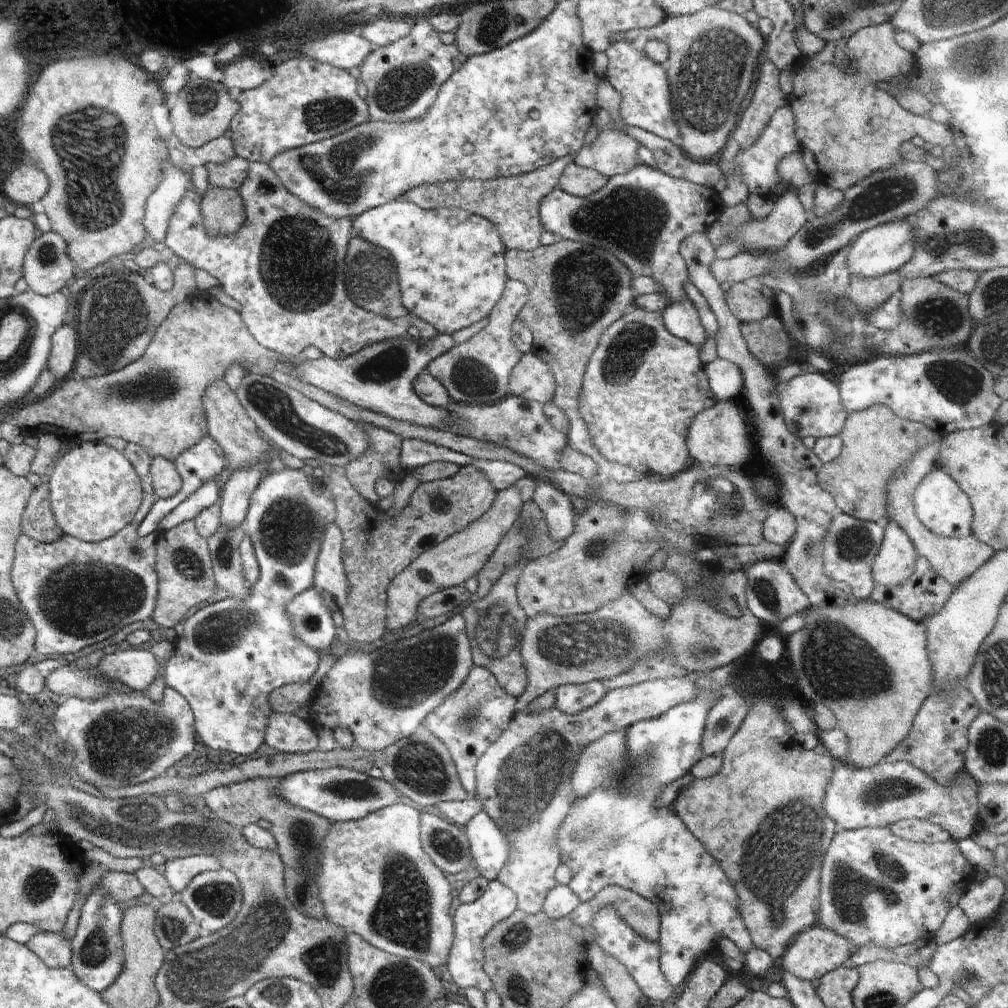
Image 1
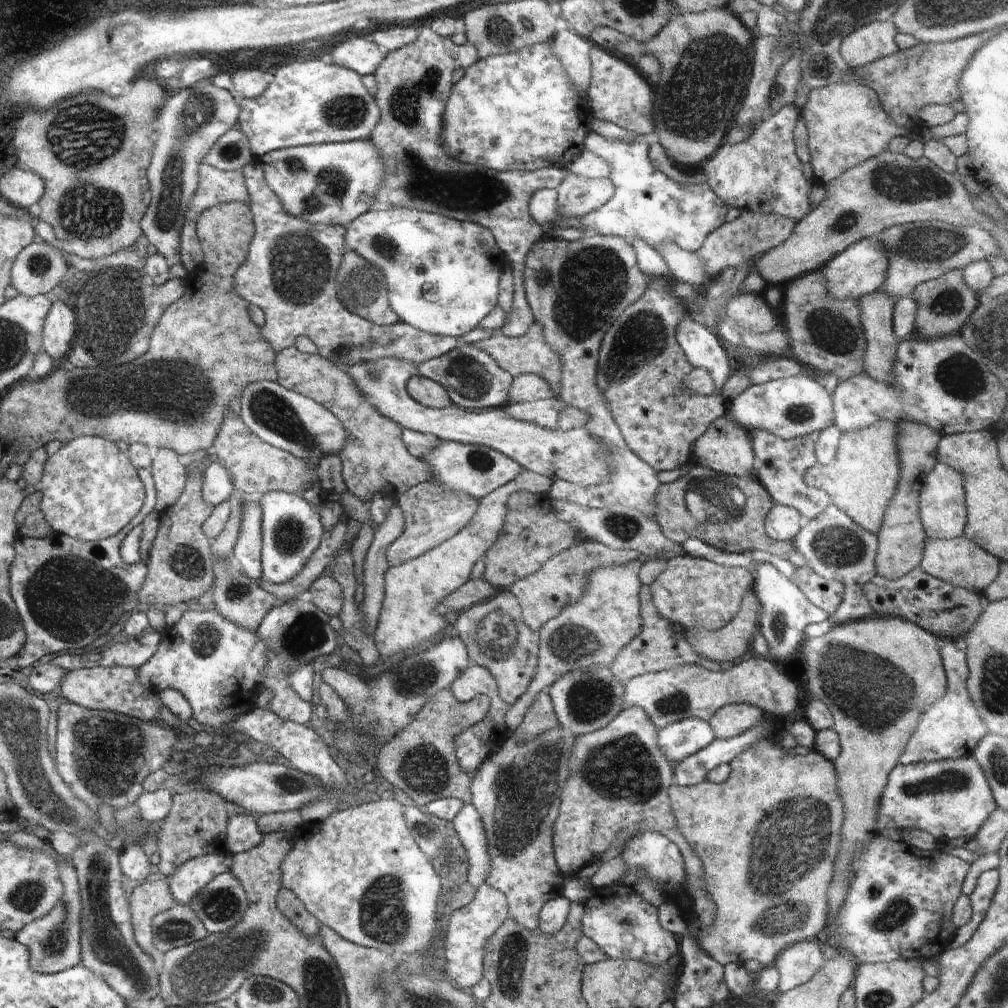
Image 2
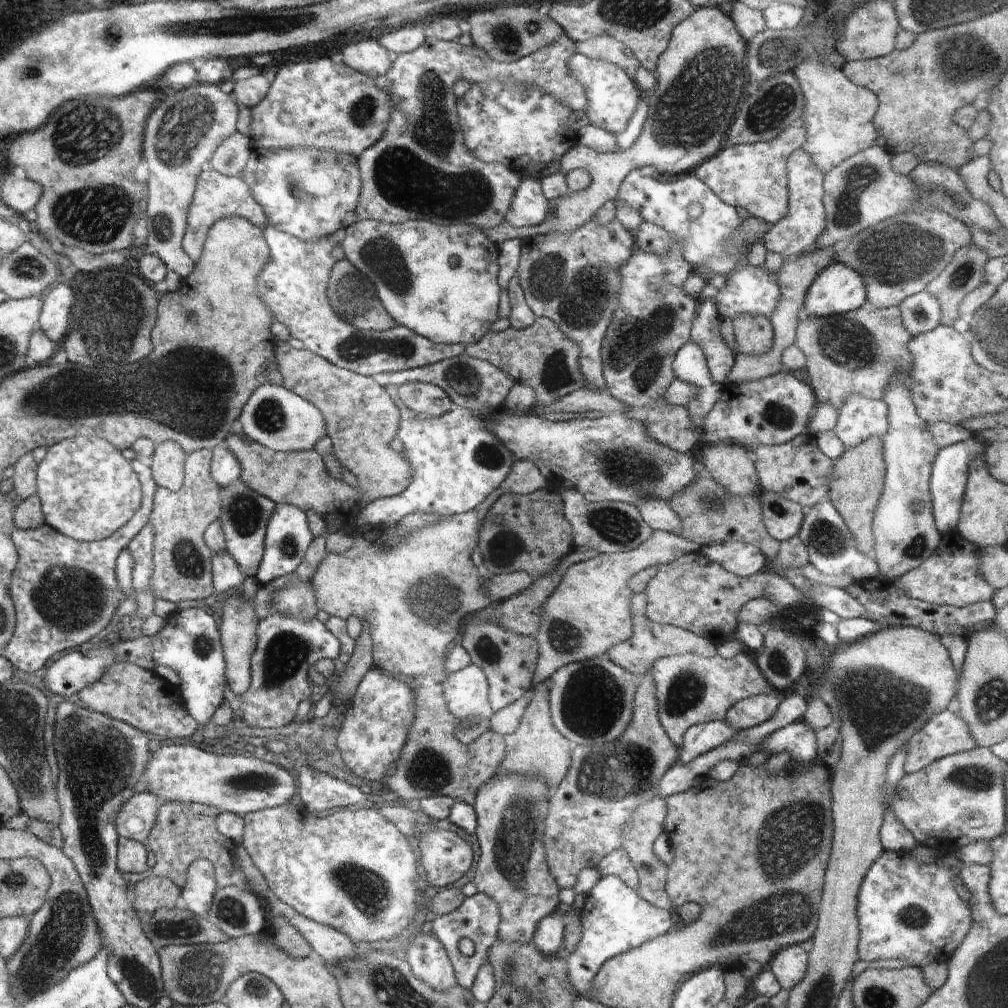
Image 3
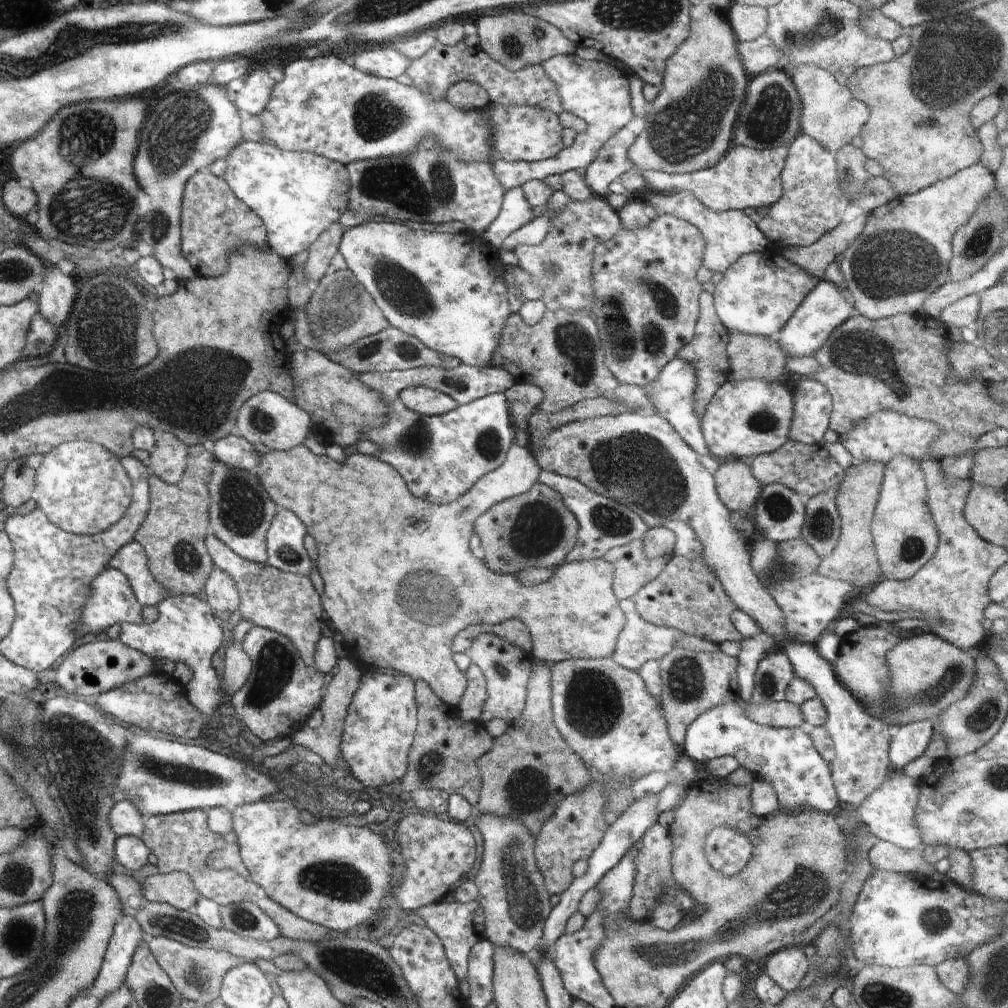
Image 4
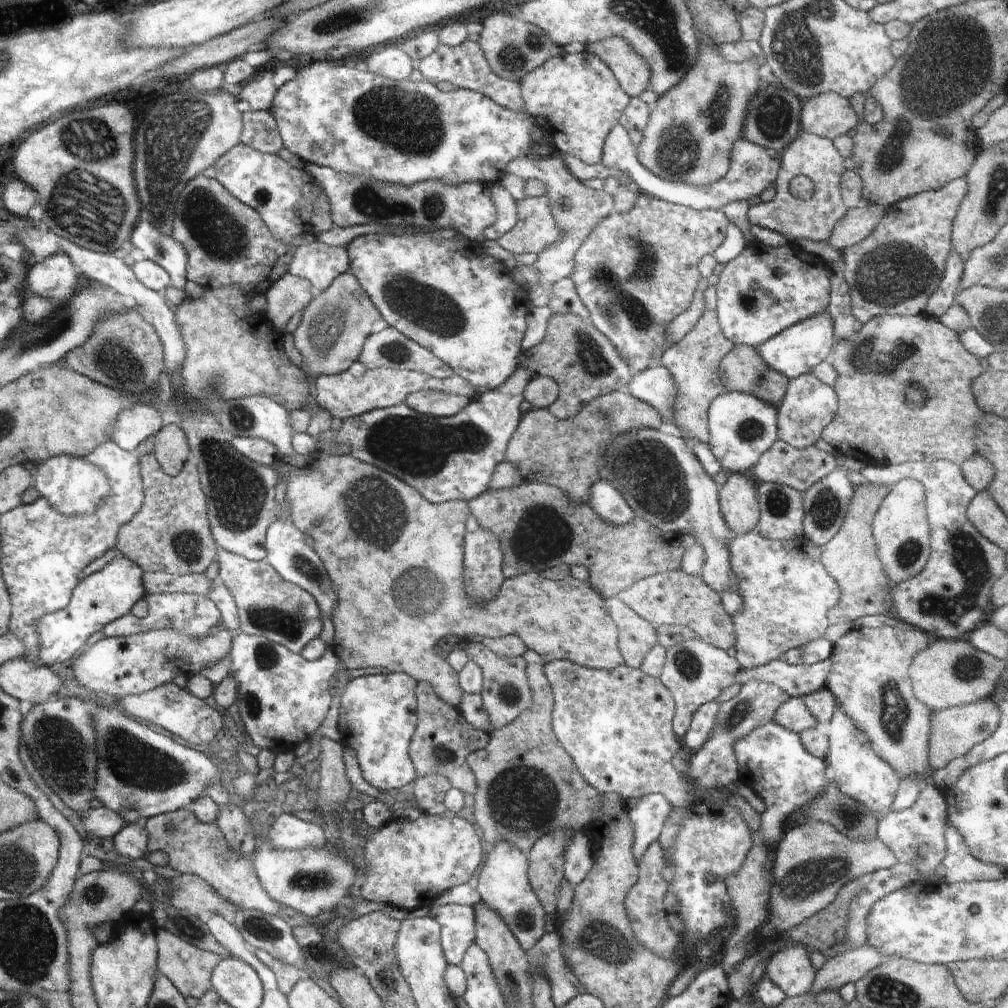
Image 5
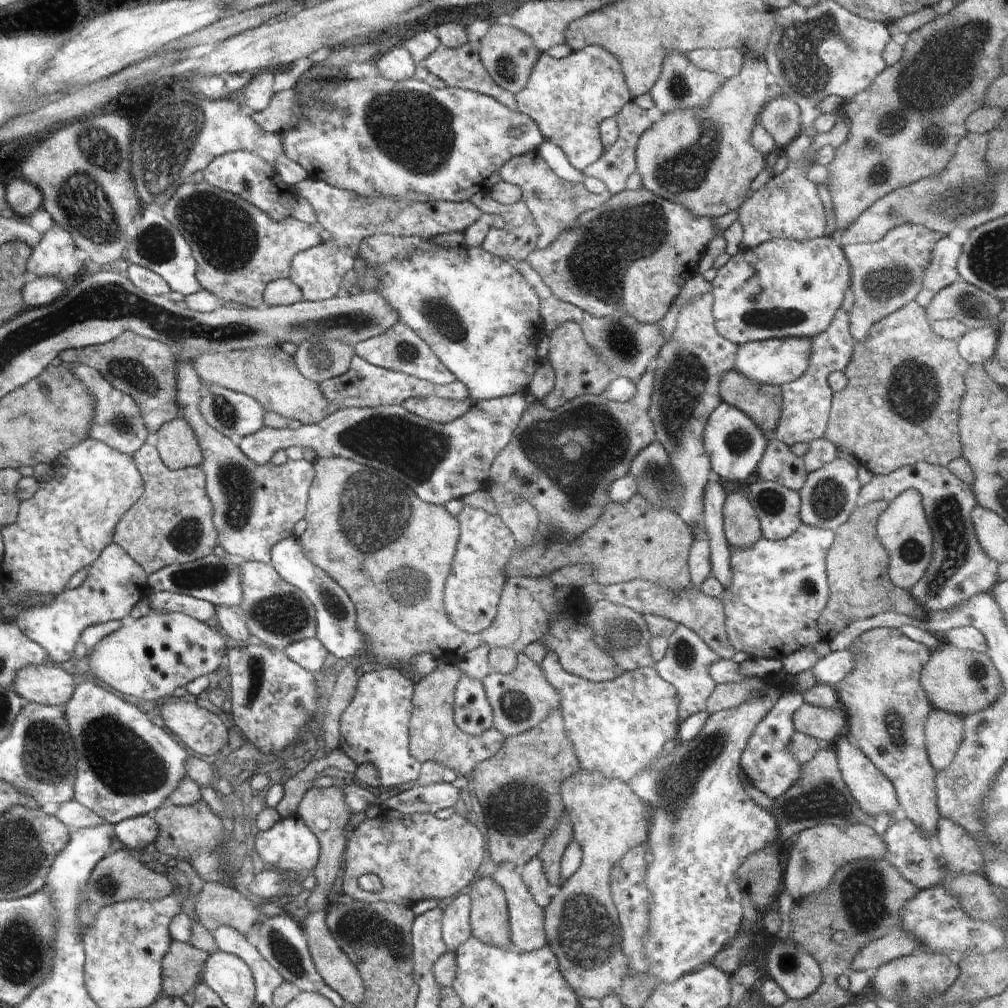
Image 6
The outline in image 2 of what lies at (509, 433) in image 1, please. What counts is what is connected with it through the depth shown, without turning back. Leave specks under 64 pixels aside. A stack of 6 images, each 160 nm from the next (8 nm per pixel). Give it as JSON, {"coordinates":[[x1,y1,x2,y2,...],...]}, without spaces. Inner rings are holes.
{"coordinates":[[558,397,538,399,535,401,506,402,498,408,506,416,517,421,537,424,539,427,550,430,558,429,558,415,564,404]]}

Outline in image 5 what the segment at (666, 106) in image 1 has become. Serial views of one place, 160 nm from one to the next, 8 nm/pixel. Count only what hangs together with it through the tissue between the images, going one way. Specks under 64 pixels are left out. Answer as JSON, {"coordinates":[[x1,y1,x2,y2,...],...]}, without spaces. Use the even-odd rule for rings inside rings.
{"coordinates":[[587,50,581,53,562,52,524,75,520,84,525,112,534,118,539,115,550,118,551,124,547,125,545,132,553,138,560,155,575,156,587,165,601,162,605,138,612,128,619,124,620,117,631,99,606,64]]}

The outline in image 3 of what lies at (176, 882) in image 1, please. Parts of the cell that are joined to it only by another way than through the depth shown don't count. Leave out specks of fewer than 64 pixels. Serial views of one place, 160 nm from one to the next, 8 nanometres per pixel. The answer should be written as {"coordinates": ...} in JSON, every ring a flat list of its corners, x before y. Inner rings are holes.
{"coordinates":[[196,859,187,870,187,884,182,888,181,905,205,917,216,889,214,865,209,860]]}

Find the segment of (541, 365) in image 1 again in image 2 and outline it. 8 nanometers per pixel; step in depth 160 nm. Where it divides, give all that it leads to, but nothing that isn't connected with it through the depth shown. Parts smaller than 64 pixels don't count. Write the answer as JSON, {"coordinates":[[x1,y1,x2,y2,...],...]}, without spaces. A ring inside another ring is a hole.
{"coordinates":[[522,373,513,378,509,388,508,401,522,402,557,397,555,390,537,374]]}

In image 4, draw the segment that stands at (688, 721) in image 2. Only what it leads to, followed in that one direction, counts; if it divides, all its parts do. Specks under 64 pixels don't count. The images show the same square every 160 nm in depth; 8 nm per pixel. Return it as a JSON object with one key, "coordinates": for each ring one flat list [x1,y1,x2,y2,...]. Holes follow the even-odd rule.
{"coordinates":[[736,698,703,712,688,726,681,751,701,766,708,765,716,757,733,756,739,766,754,772,754,780,764,777,772,783,782,808,791,811,796,808,796,812,814,808,826,814,836,814,840,802,833,785,831,768,816,750,807,727,760,726,746,716,743,704,742,698]]}

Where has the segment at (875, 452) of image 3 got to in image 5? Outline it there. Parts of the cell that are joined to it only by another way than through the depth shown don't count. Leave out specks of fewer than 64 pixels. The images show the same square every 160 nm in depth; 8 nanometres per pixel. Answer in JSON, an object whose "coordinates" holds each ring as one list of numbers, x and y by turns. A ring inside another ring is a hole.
{"coordinates":[[878,484,856,486,846,509,840,532,822,550,822,564,828,570,828,574,840,584,842,598,844,598,840,600,836,608,828,610,828,620,834,624,840,624,844,620,854,620,872,612,888,615,884,594,887,595,890,588,889,578,886,578,882,564,876,556,877,542,874,542,872,538,872,518,876,514,876,508,880,508,886,494,888,494,886,486,878,486],[874,586,878,586,878,590,872,592]]}

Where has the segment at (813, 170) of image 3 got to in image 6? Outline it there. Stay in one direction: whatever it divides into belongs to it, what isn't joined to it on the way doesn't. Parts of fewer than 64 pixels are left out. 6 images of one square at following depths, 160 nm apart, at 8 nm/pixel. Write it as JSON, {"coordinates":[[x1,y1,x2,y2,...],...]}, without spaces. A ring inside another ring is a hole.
{"coordinates":[[802,132,789,142,782,151,788,158,787,168,781,174,772,176,764,187,753,192,753,196,739,206,737,221,743,228,741,250,750,250,772,239,803,241,818,239,826,234,826,216,820,199,824,189,806,178,806,172,814,165,818,151,811,150,814,138]]}

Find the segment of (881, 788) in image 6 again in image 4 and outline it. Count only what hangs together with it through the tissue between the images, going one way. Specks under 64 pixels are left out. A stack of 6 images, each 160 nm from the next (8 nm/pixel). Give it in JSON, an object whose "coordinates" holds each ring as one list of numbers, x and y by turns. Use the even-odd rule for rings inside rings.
{"coordinates":[[782,639,779,644,795,674,815,688,816,697,826,707,825,727,836,751,836,758,829,764,833,785,840,805,857,807,884,782,892,770,893,766,888,758,892,731,887,724,863,710,855,696,840,682,833,665,819,655,816,646,796,639]]}

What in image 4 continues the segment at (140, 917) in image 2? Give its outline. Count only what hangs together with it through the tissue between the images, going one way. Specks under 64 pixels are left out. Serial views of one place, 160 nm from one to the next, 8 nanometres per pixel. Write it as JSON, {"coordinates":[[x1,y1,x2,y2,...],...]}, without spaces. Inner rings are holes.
{"coordinates":[[174,871,148,876,143,885,143,895,153,903,168,903,181,911,193,910,201,897,188,873]]}

